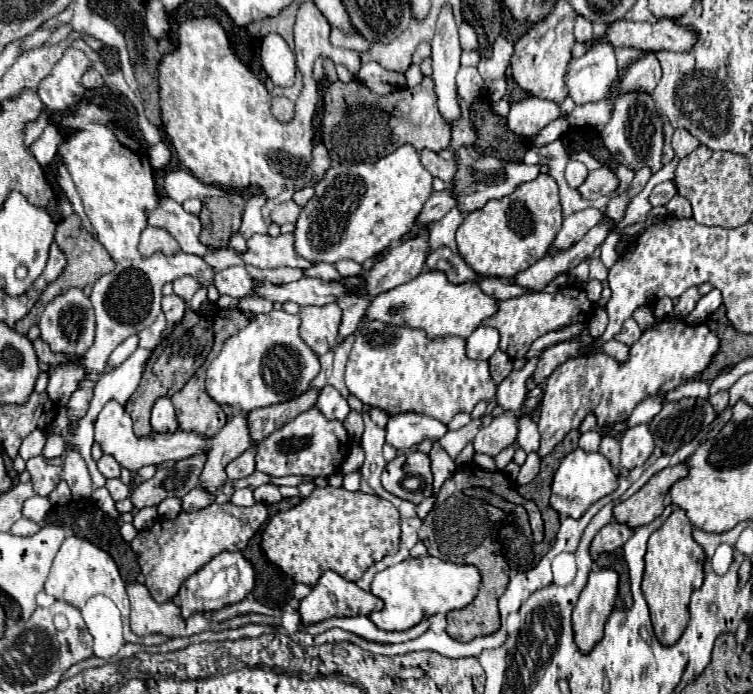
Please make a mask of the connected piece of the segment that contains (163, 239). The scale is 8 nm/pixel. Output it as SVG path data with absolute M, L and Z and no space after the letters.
M147 226L139 240L139 252L141 252L141 256L151 256L155 252L163 252L163 254L171 256L171 254L179 252L179 244L169 232Z

